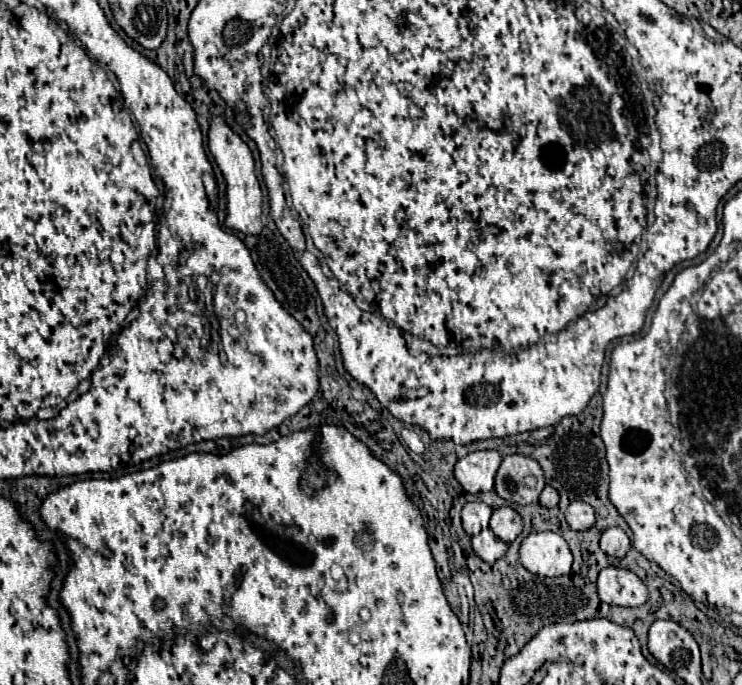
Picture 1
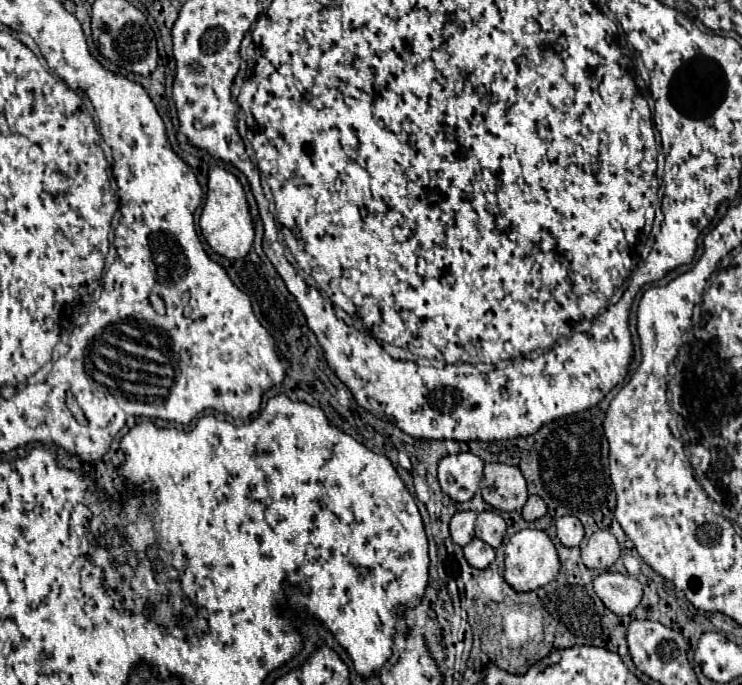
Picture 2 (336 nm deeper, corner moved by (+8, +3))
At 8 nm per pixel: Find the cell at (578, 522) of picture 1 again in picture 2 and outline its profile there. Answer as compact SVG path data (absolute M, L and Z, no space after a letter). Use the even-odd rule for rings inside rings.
M565 515L557 519L557 537L565 547L577 547L583 539L583 525L577 517Z

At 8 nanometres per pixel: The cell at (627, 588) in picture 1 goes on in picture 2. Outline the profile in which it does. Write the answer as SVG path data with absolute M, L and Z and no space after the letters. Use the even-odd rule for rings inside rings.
M609 571L593 579L593 589L605 607L617 615L629 615L643 595L643 587L635 577Z

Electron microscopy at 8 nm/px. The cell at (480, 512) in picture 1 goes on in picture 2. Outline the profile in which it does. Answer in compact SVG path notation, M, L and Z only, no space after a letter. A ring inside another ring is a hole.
M459 511L459 513L453 515L449 529L451 529L451 537L457 545L465 547L473 539L475 519L477 519L477 515L473 511Z

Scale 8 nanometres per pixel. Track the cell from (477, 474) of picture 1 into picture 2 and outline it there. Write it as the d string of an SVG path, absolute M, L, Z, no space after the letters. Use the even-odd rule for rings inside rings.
M455 453L439 461L441 489L453 501L469 501L481 485L483 461L473 453Z

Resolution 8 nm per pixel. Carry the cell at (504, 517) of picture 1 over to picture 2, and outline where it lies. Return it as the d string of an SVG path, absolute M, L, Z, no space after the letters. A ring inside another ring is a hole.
M493 511L479 513L477 525L475 525L475 537L483 539L491 547L499 547L505 537L505 521Z

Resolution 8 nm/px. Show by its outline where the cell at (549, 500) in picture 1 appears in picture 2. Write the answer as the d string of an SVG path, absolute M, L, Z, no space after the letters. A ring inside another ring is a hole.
M529 495L525 507L521 509L521 515L525 521L535 521L547 513L547 505L539 495Z

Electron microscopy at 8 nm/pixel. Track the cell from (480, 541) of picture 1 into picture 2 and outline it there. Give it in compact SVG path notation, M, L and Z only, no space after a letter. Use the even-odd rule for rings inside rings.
M477 537L471 543L467 543L463 547L463 551L465 551L469 565L477 567L477 569L487 569L495 561L495 549Z

